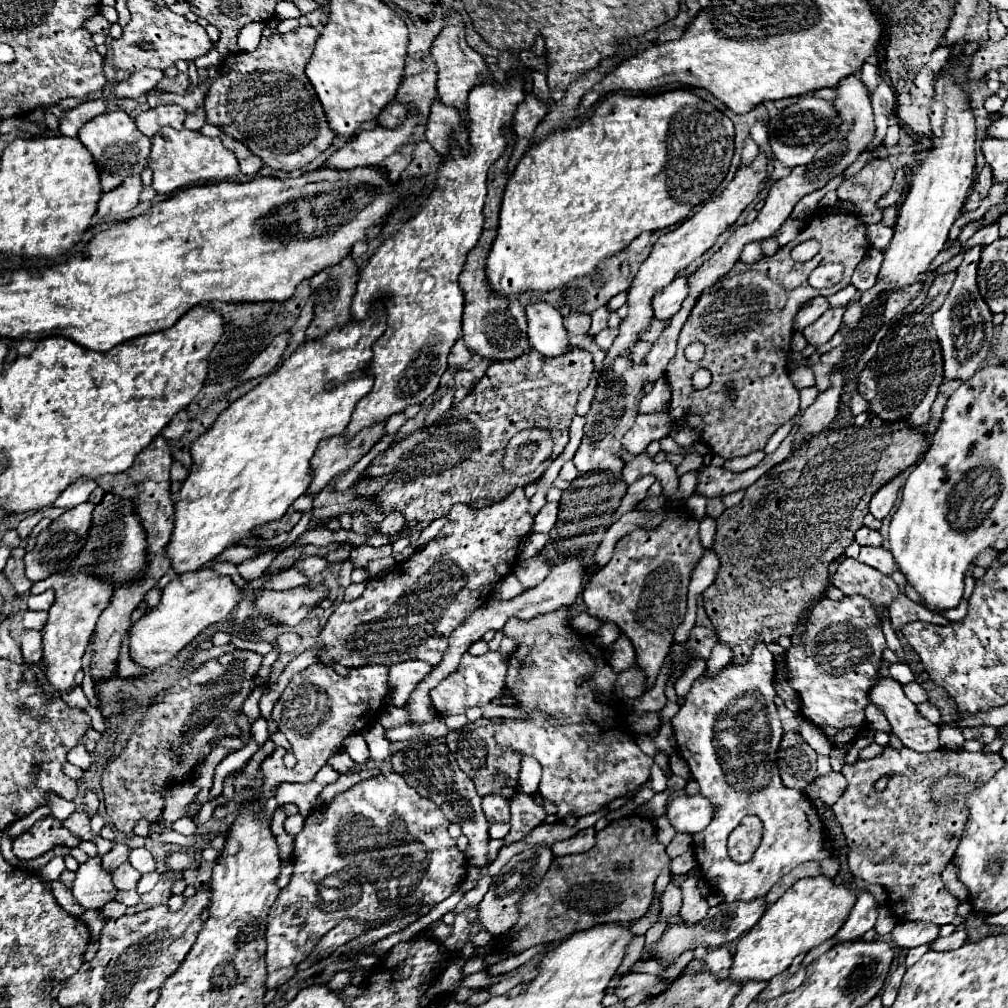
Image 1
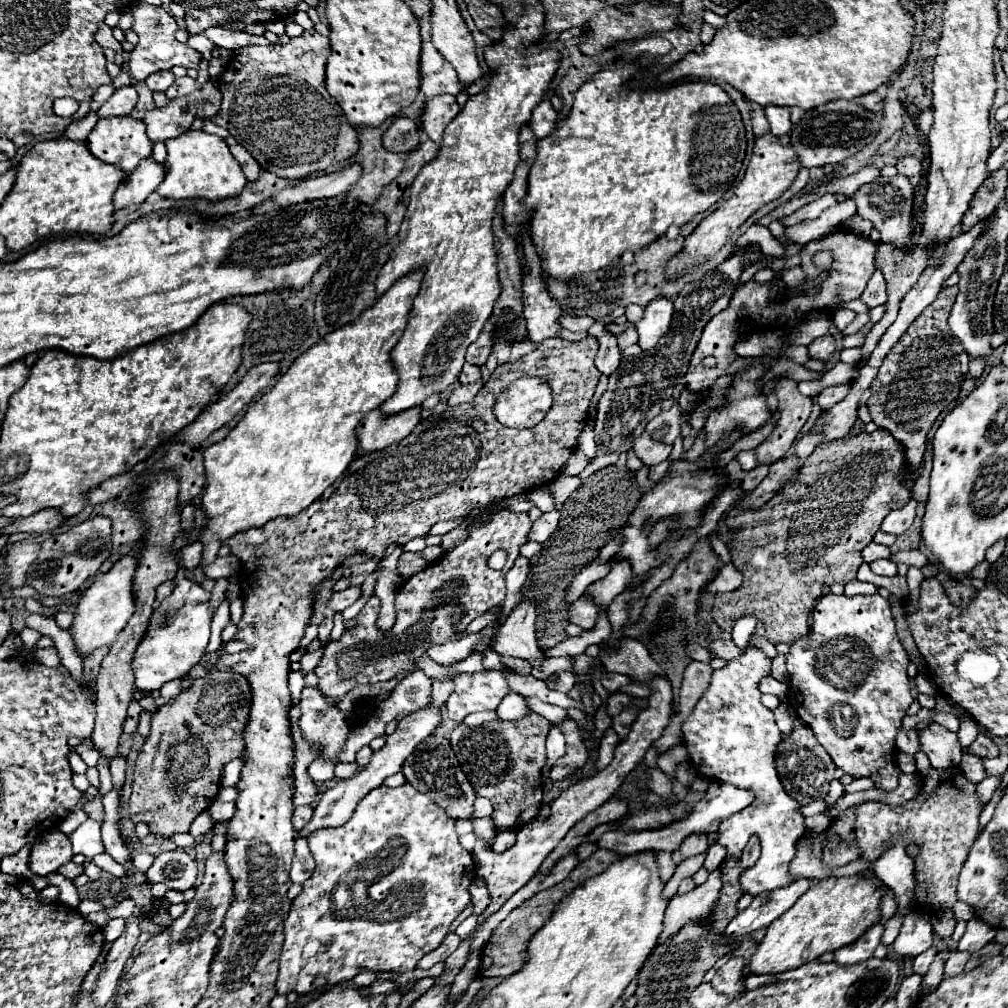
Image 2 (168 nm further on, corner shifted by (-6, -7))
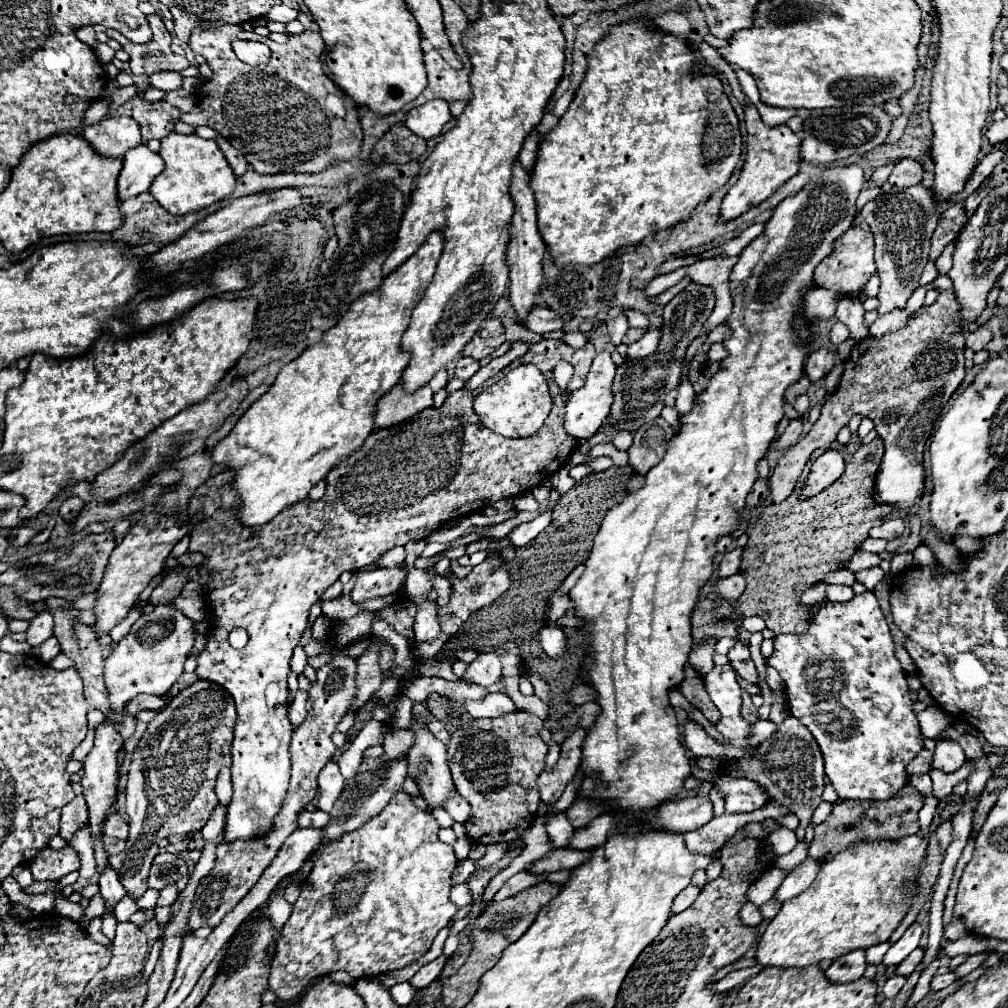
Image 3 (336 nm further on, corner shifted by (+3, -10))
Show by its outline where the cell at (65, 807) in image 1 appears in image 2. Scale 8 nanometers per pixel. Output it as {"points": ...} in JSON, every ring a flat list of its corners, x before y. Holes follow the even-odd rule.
{"points":[[92,818,82,822,68,838,70,838,72,848,74,848,76,854,96,856,96,854,104,852,104,844,100,840,100,824]]}

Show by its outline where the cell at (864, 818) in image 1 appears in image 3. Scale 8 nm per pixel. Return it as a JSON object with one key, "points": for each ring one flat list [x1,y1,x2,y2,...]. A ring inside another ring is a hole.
{"points":[[947,821,947,823,939,825,939,829,937,829,937,839,939,839,939,843,941,843,941,847,943,847,943,849,947,849,947,845,951,843,951,831,953,831,951,821]]}

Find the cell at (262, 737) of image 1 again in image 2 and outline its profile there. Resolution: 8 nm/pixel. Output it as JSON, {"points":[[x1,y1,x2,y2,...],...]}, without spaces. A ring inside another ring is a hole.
{"points":[[216,802,212,806,212,818,214,822,222,822,222,820,230,820,236,812,236,802]]}

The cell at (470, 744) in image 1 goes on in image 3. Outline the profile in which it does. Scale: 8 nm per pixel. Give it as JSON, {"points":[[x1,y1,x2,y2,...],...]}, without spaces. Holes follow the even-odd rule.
{"points":[[515,711,497,719,471,719,453,731,447,763,455,789,471,805,471,817,465,823,471,841,483,845,511,843,517,831,533,825,539,807,535,783,547,757,547,745,539,737,541,727,543,721,537,715]]}

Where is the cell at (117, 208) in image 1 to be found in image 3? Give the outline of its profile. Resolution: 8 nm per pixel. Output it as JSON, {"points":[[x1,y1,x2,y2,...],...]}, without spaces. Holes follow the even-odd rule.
{"points":[[145,143,133,147,123,157,123,169,117,181,119,199,125,201,137,197,139,193,145,193,161,169,163,159,157,153,153,153]]}

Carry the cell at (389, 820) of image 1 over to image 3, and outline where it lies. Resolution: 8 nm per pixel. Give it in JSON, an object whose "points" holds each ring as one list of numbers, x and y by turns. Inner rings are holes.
{"points":[[397,793,389,805,361,829,319,849,313,869,301,885,293,913,281,931,271,963,269,987,281,1001,297,999,313,981,329,973,347,971,355,979,377,977,401,969,429,951,435,935,443,927,449,927,457,913,457,907,449,899,451,873,457,867,457,857,451,845,439,841,437,831,439,823,433,815,417,809,411,795]]}

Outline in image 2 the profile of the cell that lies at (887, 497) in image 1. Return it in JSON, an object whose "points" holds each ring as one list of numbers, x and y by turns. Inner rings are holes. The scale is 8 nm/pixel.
{"points":[[910,498,910,502,898,510,892,510,884,522,882,522,882,530,890,532,890,534,902,534,910,528,912,520,914,520,914,514,916,514,916,500]]}

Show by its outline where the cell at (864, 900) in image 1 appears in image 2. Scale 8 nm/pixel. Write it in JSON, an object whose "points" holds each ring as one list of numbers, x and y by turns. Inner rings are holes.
{"points":[[876,922,874,926,870,926,870,930,864,932,864,938,858,938,850,946,844,946,844,948,836,950,834,952,836,962,838,964,858,964,858,962,864,962,864,960,872,958,876,946,880,944,882,932,884,932,882,922]]}

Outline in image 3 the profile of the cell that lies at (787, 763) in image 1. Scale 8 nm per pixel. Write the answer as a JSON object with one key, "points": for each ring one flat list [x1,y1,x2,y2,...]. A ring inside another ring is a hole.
{"points":[[789,715,781,725,777,725,777,731,757,747,751,759,739,759,727,763,725,773,729,777,747,777,763,785,777,805,787,807,791,813,799,817,799,827,795,829,795,833,799,841,805,839,805,829,811,821,811,815,821,803,825,769,823,769,823,755,815,737,811,737,811,731,805,725,801,725,799,719]]}

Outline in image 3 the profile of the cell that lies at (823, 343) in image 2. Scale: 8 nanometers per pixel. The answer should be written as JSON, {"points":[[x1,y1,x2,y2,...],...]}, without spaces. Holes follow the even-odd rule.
{"points":[[817,349,807,357,807,365,805,365,805,375,815,383,819,379,823,379,825,375,829,375,829,371,843,363,845,357,841,357,837,351,829,351,829,349]]}

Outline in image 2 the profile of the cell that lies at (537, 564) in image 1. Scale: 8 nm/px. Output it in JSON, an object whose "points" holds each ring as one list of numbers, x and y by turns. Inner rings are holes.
{"points":[[522,598,522,602,512,610,508,620,500,628,492,648,502,656,540,660,542,650,536,644,534,622,536,622,536,602,532,598]]}

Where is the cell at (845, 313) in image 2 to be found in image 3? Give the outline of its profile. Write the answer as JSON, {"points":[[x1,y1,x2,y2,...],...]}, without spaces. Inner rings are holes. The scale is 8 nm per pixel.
{"points":[[841,321,835,323,833,329,831,329,831,341,833,341,833,345,841,345,841,343,847,341,847,339,849,339,849,329,847,329,847,325,843,325]]}

